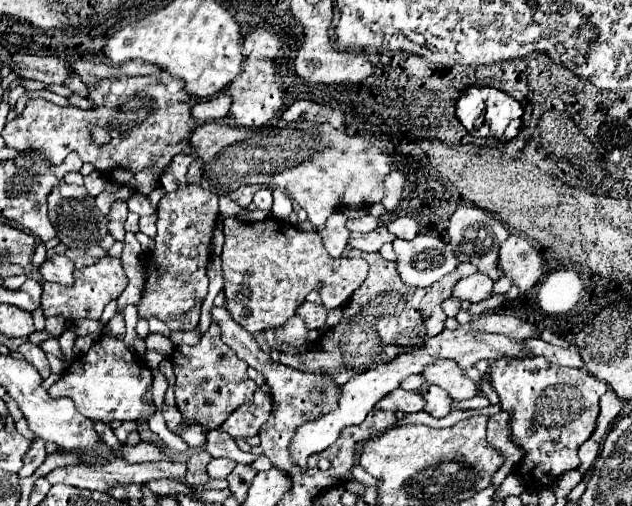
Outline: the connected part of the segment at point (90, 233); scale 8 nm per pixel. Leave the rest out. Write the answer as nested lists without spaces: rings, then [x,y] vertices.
[[[61,183],[61,185],[57,185],[57,187],[49,193],[47,203],[49,203],[49,219],[51,219],[53,227],[57,229],[57,237],[59,237],[67,247],[99,245],[101,239],[109,233],[109,229],[107,229],[109,217],[103,215],[103,213],[97,209],[95,197],[91,197],[83,185],[67,185],[67,183]]]

